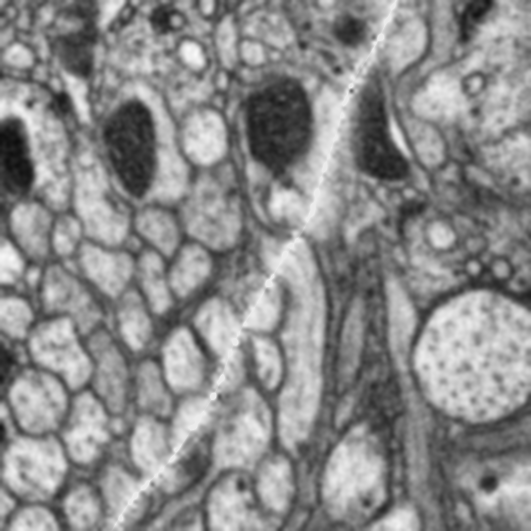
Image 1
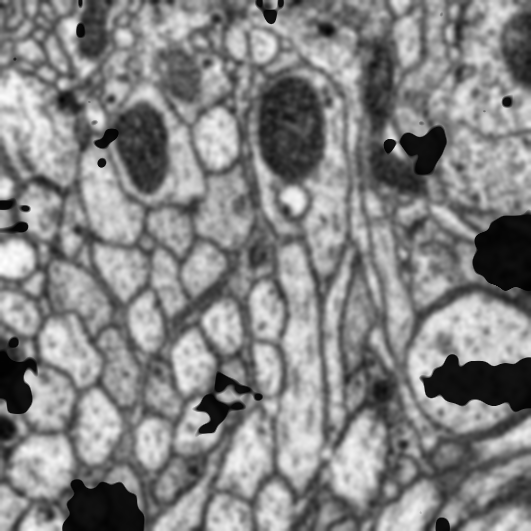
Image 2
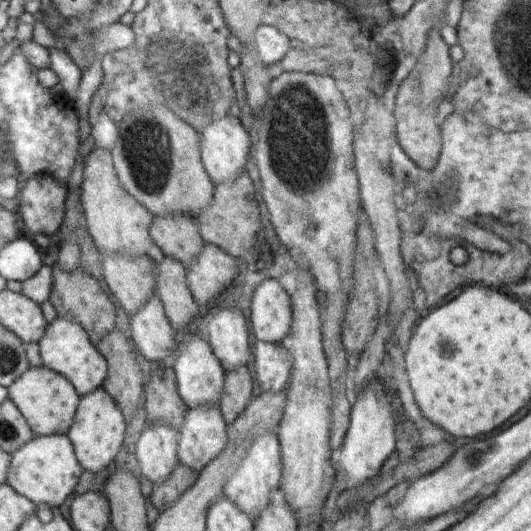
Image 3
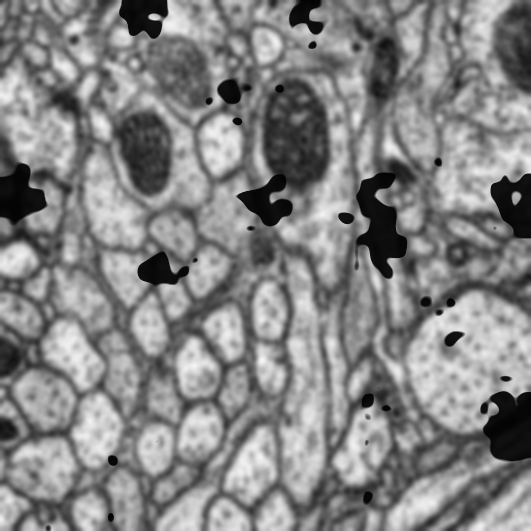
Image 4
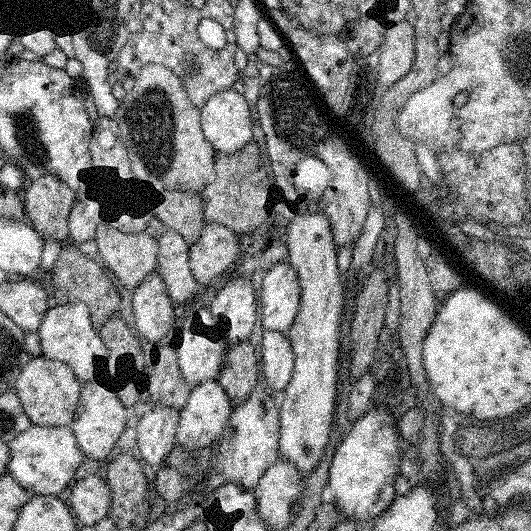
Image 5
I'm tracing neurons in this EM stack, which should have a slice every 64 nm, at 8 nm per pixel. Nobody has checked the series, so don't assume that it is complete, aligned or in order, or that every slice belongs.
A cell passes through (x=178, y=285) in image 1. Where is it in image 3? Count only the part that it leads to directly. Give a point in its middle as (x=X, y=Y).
(x=215, y=269)

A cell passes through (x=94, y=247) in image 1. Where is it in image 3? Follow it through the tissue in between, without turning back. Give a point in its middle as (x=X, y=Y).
(x=133, y=280)

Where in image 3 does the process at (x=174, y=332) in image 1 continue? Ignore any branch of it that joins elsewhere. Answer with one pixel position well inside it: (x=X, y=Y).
(x=201, y=383)

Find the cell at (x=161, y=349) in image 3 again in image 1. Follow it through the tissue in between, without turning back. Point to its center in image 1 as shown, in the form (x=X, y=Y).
(x=134, y=325)

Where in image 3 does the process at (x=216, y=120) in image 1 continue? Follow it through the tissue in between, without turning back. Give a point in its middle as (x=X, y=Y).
(x=225, y=146)

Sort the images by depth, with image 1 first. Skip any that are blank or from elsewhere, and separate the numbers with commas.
1, 5, 2, 4, 3

